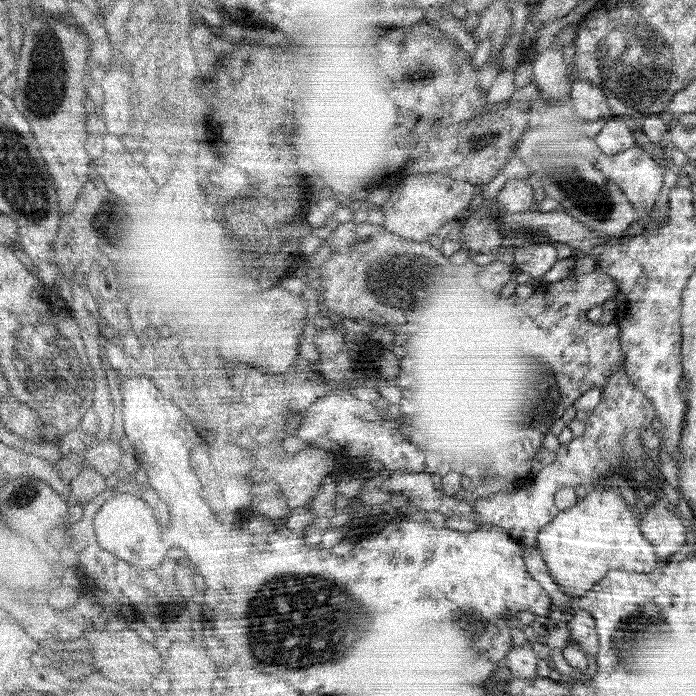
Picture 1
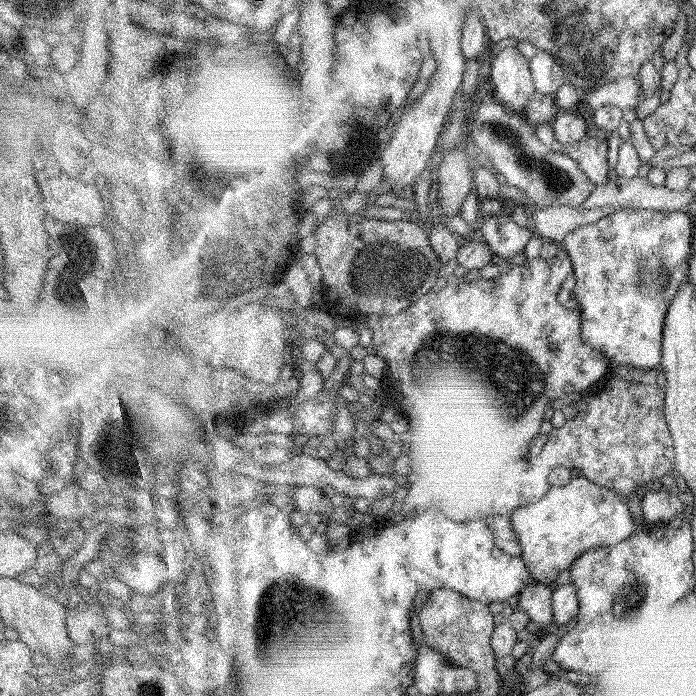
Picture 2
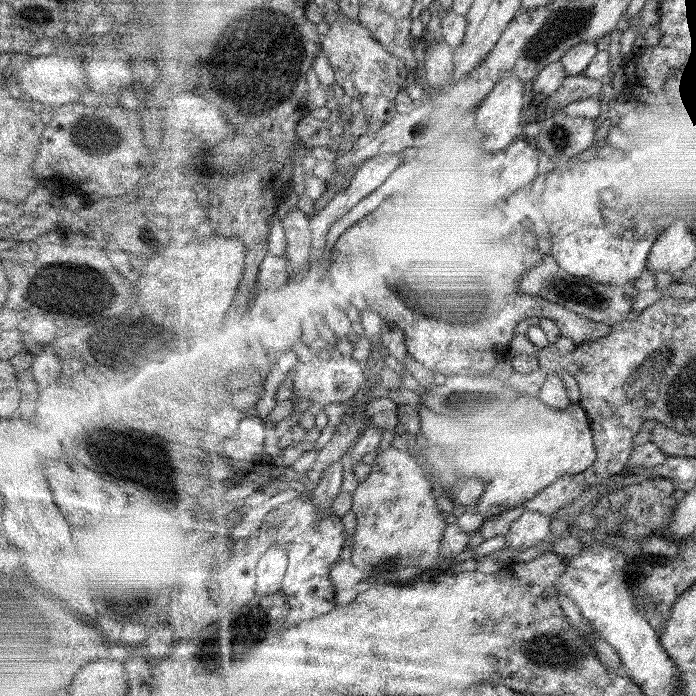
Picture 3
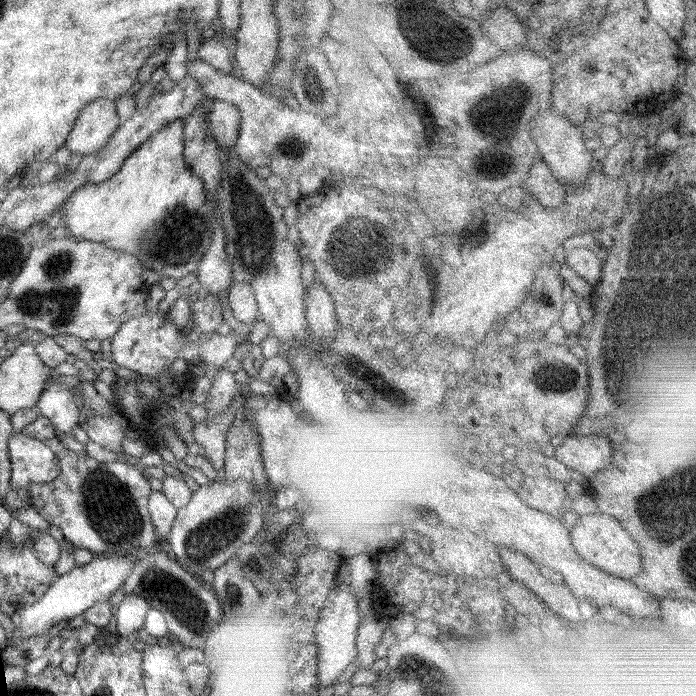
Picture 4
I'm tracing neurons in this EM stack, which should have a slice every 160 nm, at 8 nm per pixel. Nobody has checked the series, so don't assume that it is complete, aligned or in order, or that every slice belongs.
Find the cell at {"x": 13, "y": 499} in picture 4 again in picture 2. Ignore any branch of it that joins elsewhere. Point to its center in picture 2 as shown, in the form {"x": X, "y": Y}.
{"x": 630, "y": 267}

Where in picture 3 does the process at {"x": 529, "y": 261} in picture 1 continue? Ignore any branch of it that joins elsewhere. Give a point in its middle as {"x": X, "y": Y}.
{"x": 505, "y": 171}

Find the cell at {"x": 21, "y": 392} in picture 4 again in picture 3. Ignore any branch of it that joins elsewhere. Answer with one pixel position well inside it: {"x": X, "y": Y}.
{"x": 676, "y": 251}

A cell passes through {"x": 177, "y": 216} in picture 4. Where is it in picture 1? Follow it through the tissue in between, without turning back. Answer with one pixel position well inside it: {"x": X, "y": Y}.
{"x": 607, "y": 530}

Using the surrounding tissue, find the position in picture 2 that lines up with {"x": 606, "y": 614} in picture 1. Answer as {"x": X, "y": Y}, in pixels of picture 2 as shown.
{"x": 590, "y": 574}

